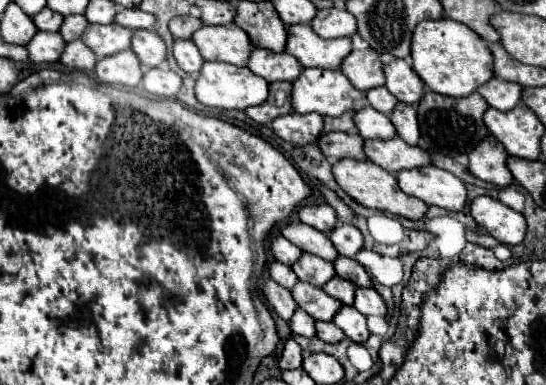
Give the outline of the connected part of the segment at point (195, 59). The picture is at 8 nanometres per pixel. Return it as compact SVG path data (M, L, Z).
M176 40L172 46L172 56L174 56L176 64L192 76L196 76L204 64L204 60L202 60L200 52L196 52L192 40Z

